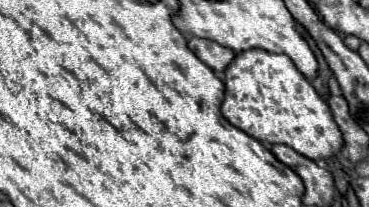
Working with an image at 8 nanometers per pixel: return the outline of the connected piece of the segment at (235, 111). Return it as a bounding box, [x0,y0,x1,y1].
[221,49,343,161]

